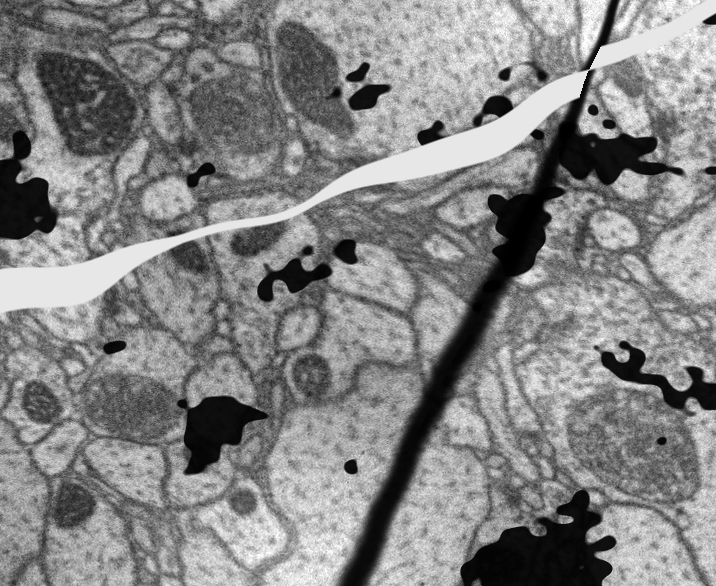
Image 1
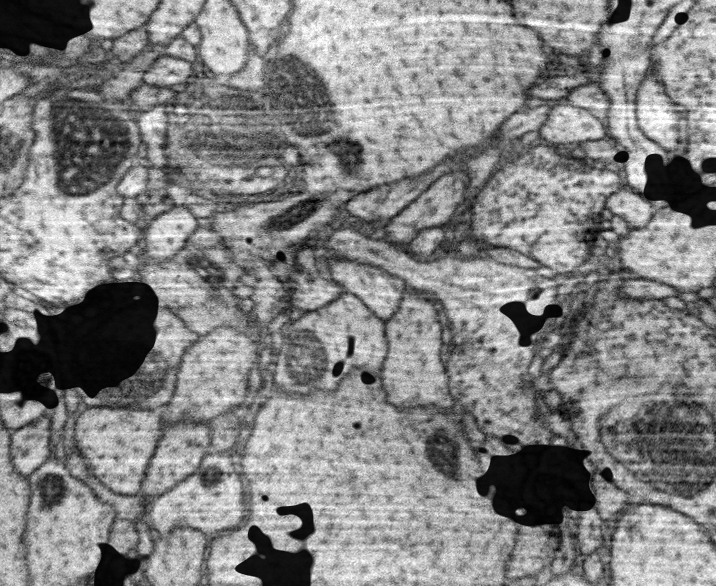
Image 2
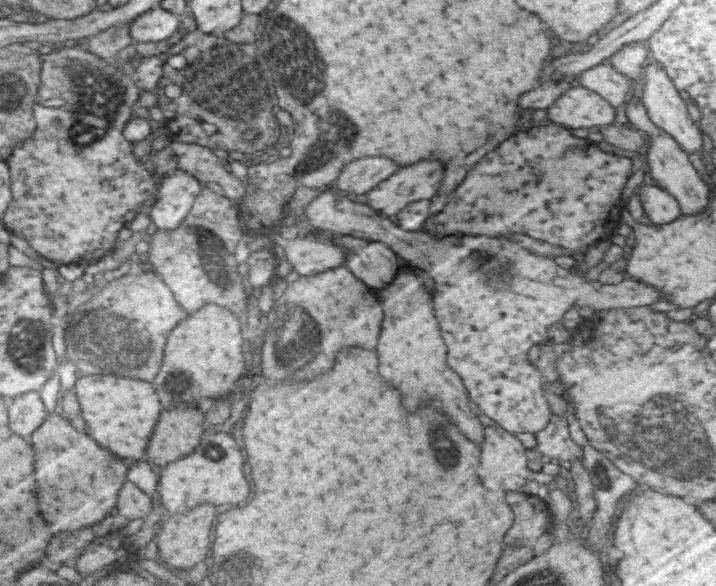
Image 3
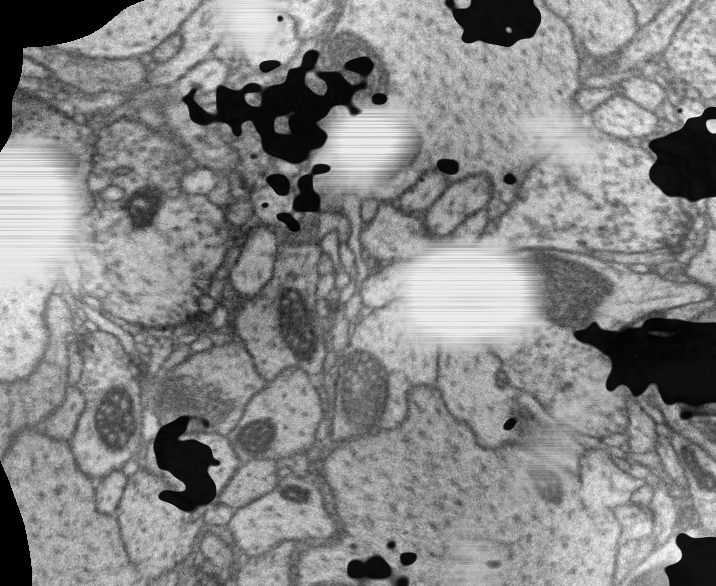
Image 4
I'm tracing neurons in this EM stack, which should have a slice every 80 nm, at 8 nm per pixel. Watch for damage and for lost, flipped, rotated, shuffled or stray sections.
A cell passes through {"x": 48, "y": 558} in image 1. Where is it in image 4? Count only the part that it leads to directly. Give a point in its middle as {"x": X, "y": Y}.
{"x": 160, "y": 533}

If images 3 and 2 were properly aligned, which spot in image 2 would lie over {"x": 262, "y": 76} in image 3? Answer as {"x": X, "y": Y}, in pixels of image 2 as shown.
{"x": 269, "y": 120}

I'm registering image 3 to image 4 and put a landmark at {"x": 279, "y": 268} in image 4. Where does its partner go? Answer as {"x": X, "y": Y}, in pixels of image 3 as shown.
{"x": 199, "y": 217}

